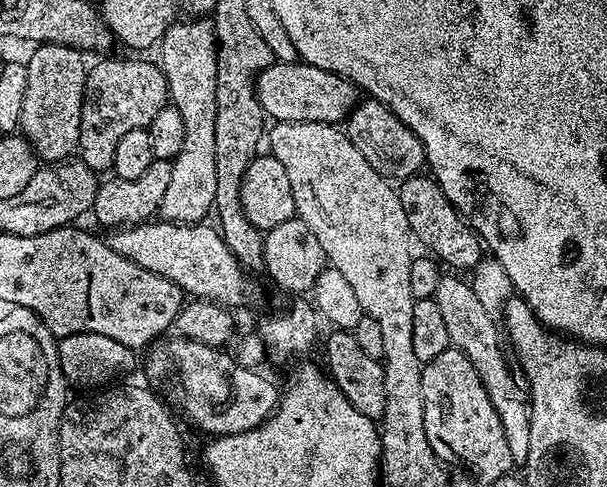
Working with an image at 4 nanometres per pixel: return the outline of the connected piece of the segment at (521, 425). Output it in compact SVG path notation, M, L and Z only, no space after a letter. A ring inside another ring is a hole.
M442 275L435 297L447 325L450 345L459 349L469 359L471 366L475 366L475 374L479 374L479 382L483 382L483 388L487 390L487 396L495 406L495 414L499 414L499 422L503 422L503 434L507 437L507 446L511 449L514 465L524 466L527 462L527 450L531 450L530 401L509 369L509 360L505 357L506 345L503 343L503 332L498 321L487 314L475 295L472 283L468 279L460 280L457 276L460 275Z

